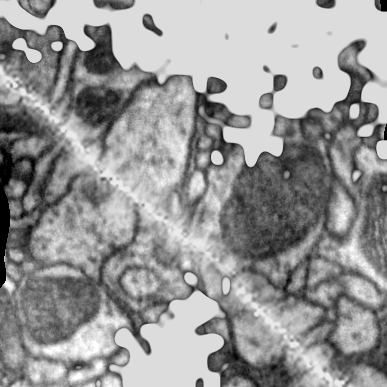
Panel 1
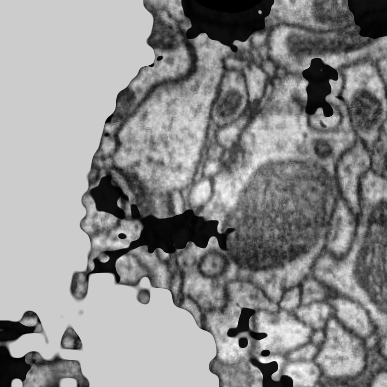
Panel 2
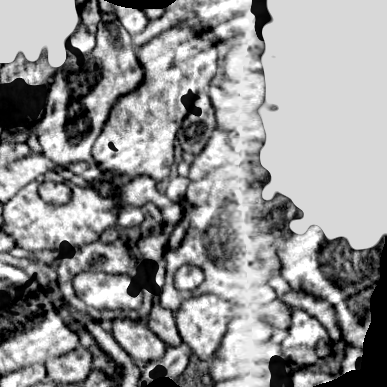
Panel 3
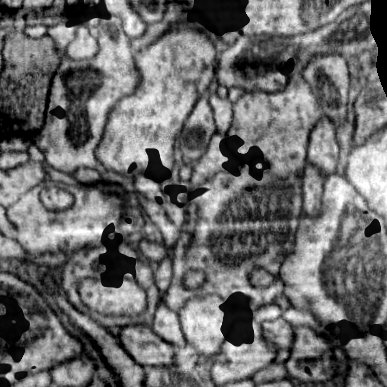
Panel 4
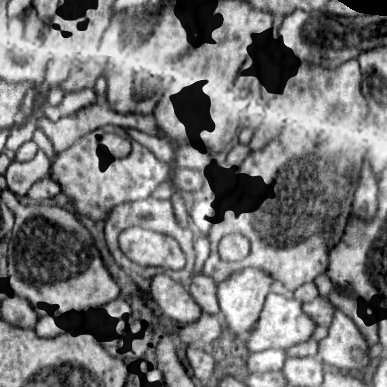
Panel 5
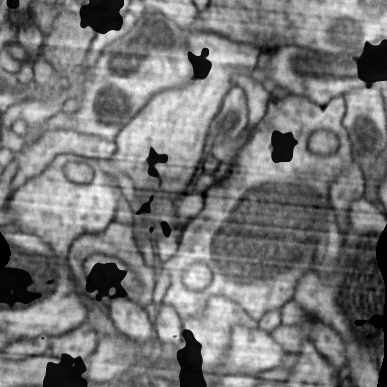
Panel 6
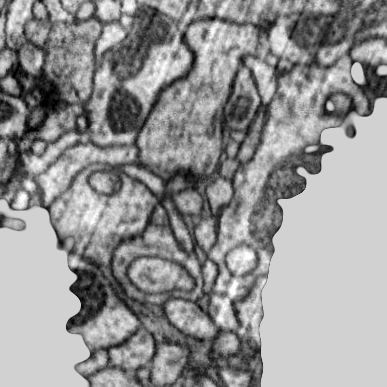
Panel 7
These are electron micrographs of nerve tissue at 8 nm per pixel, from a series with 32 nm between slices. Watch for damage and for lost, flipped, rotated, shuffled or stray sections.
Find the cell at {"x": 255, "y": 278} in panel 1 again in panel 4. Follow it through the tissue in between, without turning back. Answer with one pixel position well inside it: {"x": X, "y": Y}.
{"x": 206, "y": 321}

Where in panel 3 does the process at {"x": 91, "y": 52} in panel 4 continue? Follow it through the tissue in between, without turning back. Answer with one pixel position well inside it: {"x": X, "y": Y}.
{"x": 83, "y": 44}

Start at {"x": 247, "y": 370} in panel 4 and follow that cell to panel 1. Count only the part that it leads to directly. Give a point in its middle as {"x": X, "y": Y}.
{"x": 292, "y": 317}

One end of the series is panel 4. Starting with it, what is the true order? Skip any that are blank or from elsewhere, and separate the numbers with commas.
4, 3, 5, 7, 6, 2, 1

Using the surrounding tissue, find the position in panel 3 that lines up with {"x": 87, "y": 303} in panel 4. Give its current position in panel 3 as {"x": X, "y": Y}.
{"x": 81, "y": 298}

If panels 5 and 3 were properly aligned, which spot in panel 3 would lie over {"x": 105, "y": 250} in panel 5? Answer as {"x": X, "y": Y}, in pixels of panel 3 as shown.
{"x": 61, "y": 298}

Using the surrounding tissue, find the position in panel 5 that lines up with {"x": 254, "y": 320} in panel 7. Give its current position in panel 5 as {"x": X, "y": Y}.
{"x": 235, "y": 310}

